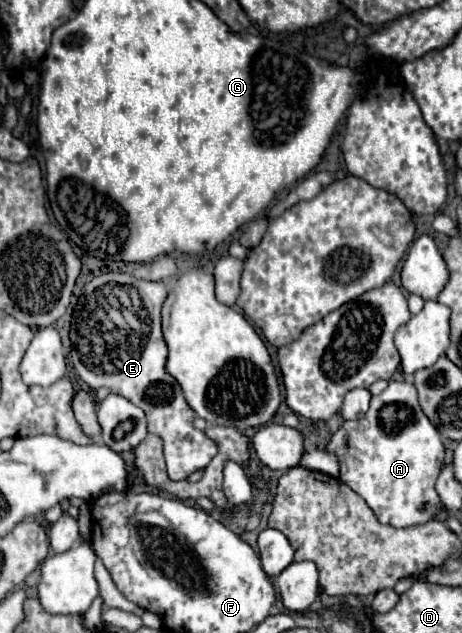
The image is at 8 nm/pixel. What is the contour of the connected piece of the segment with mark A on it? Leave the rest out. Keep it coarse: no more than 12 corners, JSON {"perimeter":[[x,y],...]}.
{"perimeter":[[390,381],[328,449],[380,523],[442,509],[440,433]]}

